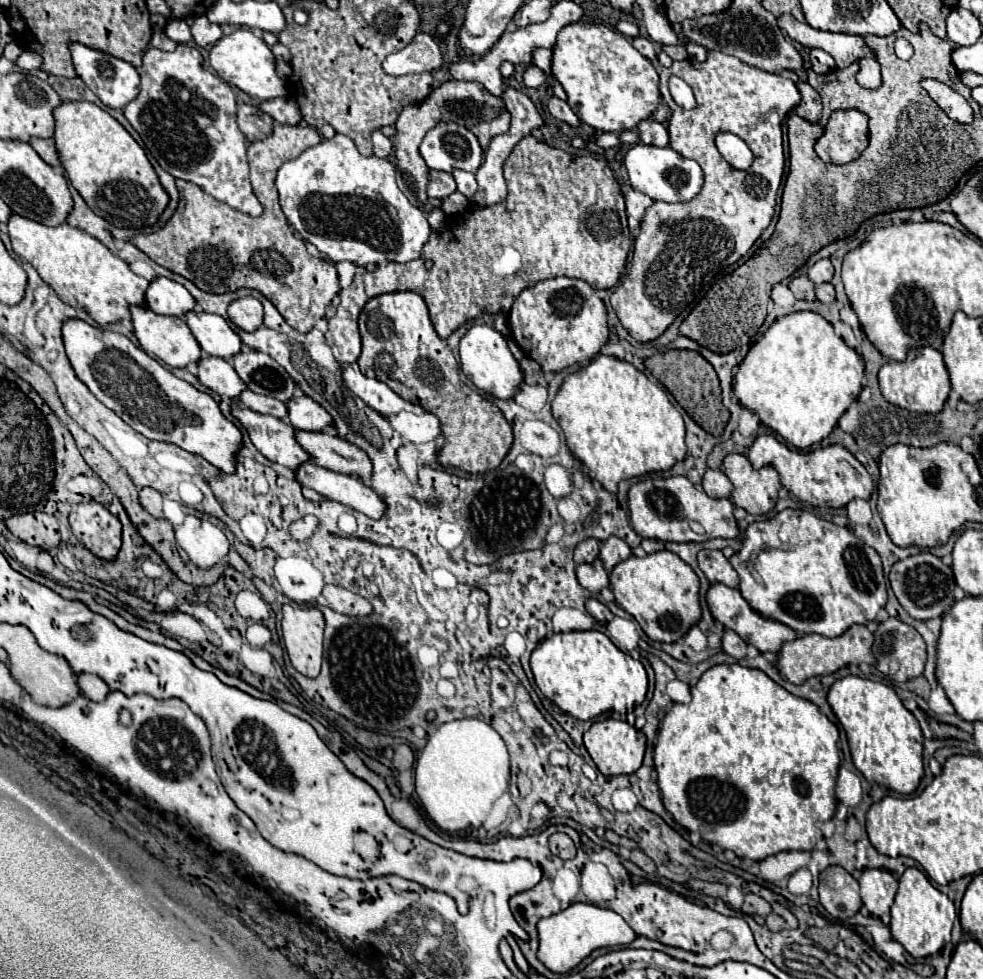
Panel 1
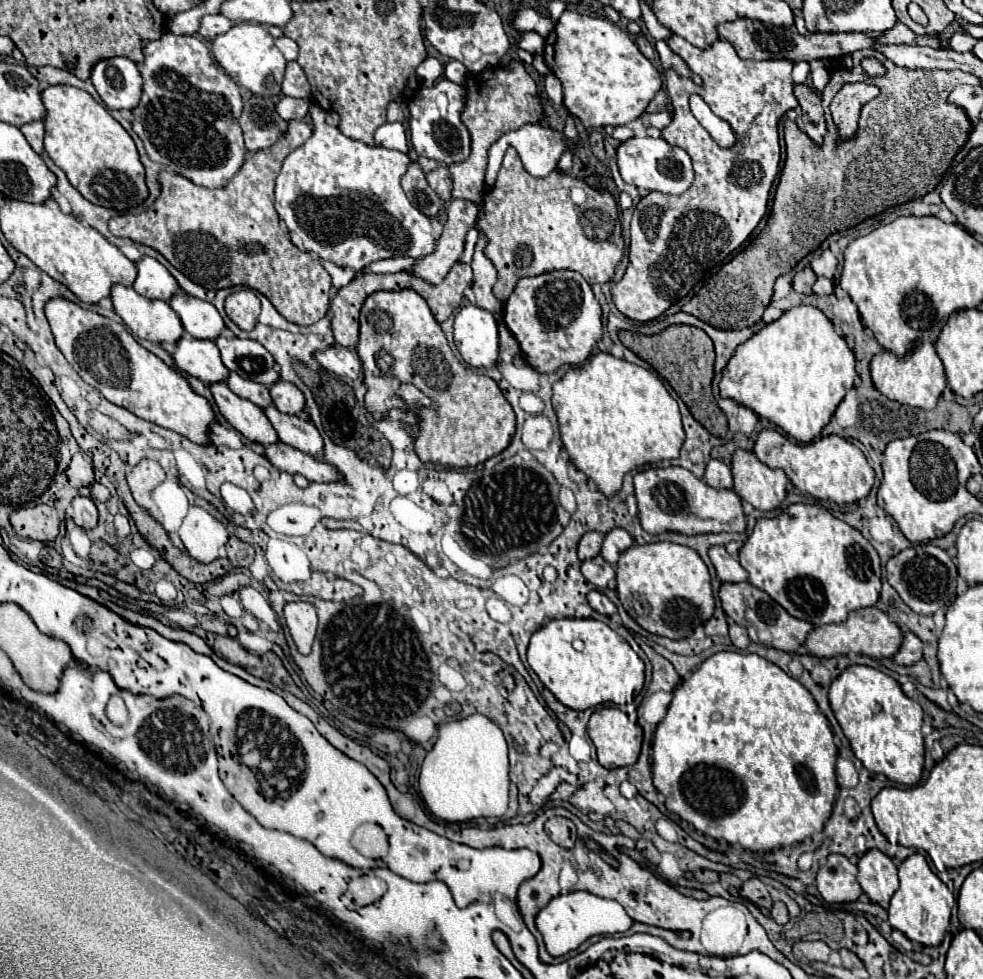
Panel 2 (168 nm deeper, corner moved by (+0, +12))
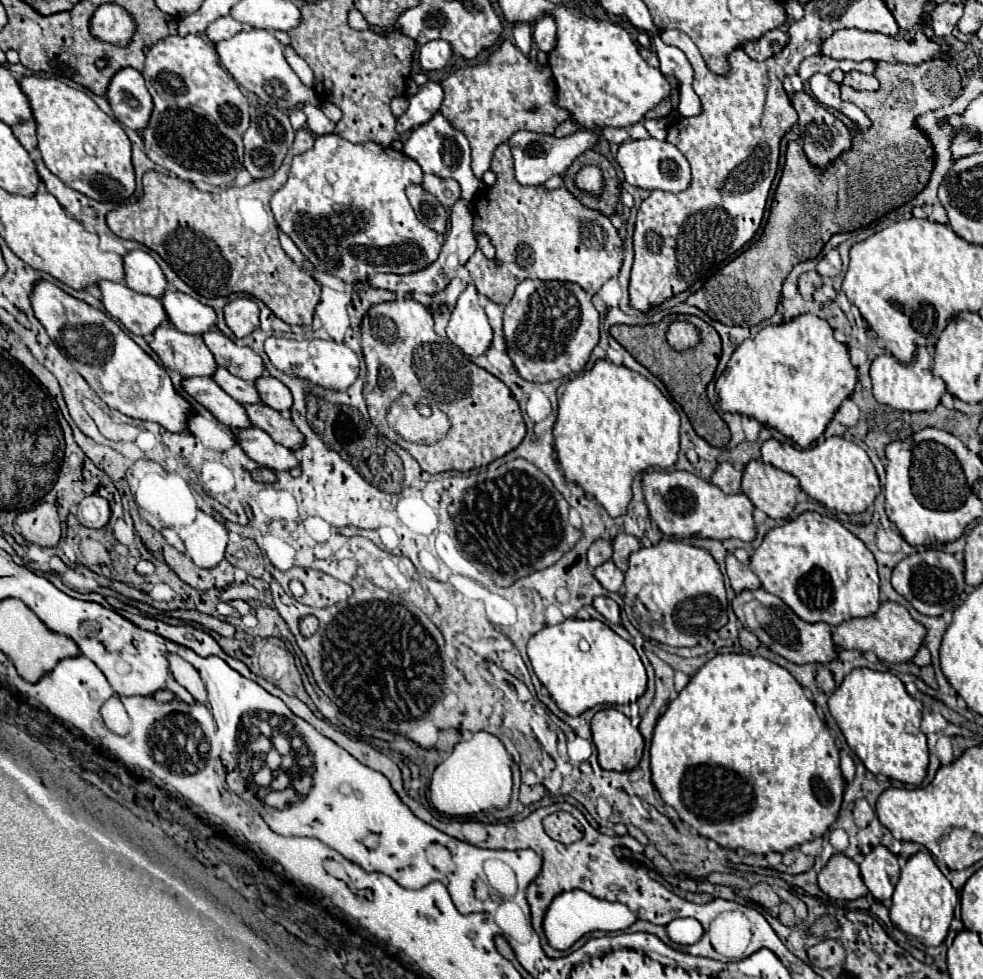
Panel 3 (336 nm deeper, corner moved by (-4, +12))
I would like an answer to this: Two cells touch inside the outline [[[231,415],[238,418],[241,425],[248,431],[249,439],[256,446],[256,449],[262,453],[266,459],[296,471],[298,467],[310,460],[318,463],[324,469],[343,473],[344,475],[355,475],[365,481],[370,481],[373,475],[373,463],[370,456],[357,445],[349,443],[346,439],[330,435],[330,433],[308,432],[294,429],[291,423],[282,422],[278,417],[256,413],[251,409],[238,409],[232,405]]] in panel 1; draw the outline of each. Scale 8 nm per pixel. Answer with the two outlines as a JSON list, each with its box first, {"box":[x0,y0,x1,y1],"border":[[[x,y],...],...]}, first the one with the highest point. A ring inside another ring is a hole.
[{"box":[231,405,313,471],"border":[[[232,405],[231,415],[238,418],[248,431],[249,439],[266,459],[296,471],[313,456],[297,440],[297,430],[291,423],[278,417],[256,413],[251,409],[238,409]]]},{"box":[297,430,373,481],"border":[[[297,430],[297,440],[313,456],[314,462],[324,469],[355,475],[370,481],[373,463],[370,456],[357,445],[330,433]]]}]

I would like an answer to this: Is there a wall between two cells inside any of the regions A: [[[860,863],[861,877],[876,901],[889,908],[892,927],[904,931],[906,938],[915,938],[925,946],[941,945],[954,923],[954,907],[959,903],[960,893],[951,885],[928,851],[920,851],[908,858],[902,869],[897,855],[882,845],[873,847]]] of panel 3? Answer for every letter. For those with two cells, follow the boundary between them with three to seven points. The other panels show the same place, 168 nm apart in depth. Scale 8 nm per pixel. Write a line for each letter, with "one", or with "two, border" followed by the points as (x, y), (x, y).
A: two, border (901, 869), (894, 888), (888, 906)

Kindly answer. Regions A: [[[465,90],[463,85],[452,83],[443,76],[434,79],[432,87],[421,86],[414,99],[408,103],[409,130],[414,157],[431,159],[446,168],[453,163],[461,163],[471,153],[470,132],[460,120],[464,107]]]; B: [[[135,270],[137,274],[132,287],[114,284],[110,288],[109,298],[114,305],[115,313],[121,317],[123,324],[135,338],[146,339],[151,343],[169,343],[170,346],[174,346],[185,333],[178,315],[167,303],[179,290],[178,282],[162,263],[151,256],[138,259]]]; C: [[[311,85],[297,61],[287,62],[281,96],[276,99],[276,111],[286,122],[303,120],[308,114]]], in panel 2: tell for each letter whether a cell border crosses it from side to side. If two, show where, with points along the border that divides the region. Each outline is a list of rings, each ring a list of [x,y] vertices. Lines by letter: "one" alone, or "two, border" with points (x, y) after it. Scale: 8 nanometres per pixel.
A: one
B: two, border (132, 286), (143, 296), (157, 298), (166, 302)
C: two, border (281, 94), (283, 93), (293, 98), (302, 98), (308, 102)

